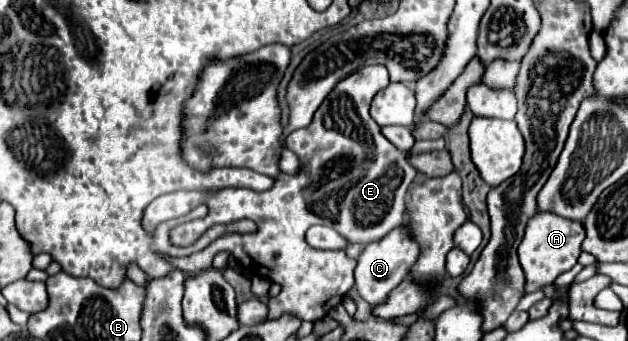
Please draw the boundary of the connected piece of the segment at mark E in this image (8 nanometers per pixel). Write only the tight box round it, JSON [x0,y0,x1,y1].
[144,65,418,323]

